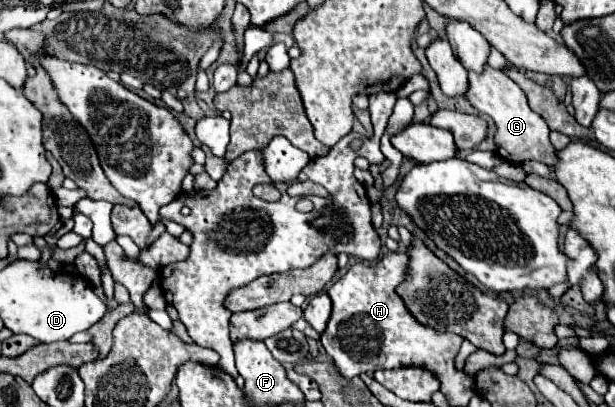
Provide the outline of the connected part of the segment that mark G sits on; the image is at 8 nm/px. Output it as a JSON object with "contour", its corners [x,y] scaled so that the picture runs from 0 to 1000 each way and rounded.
{"contour":[[[790,160],[784,179],[761,174],[761,219],[758,219],[754,238],[780,278],[790,278],[803,292],[803,307],[807,307],[803,351],[807,351],[810,381],[820,396],[849,400],[849,396],[868,391],[868,396],[878,396],[878,400],[888,400],[888,405],[904,400],[901,361],[891,342],[891,327],[894,327],[891,307],[885,302],[885,292],[878,292],[878,283],[872,283],[859,263],[852,224],[820,174],[800,170],[797,160]]]}

